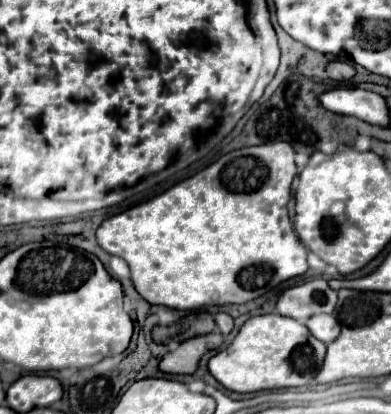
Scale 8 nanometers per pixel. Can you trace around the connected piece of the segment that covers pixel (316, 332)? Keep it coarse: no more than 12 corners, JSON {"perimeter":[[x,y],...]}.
{"perimeter":[[332,314],[308,318],[306,328],[326,344],[340,324]]}

